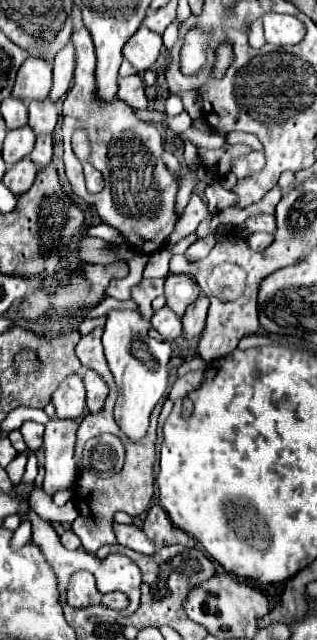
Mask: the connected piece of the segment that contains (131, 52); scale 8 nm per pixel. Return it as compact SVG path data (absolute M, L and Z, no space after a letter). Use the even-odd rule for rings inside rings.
M141 25L141 29L137 29L137 33L125 43L123 49L123 57L139 71L147 71L159 57L159 51L163 47L161 35L149 31L147 27Z

